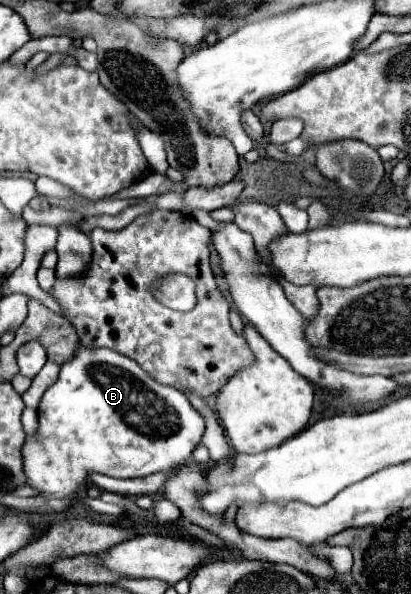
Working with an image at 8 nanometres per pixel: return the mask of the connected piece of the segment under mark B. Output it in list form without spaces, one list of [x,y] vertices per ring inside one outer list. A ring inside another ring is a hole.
[[[80,346],[76,356],[60,368],[60,376],[58,376],[56,384],[52,384],[44,392],[44,396],[40,400],[40,406],[38,406],[38,424],[40,424],[38,426],[38,438],[28,438],[26,446],[24,446],[24,468],[26,468],[28,484],[36,486],[36,490],[42,490],[44,498],[68,498],[68,496],[76,494],[80,484],[88,482],[90,472],[108,474],[112,478],[142,478],[142,476],[154,474],[154,472],[168,472],[168,470],[176,468],[176,464],[184,464],[192,456],[192,452],[200,446],[204,430],[206,430],[206,422],[204,422],[202,414],[192,408],[192,404],[188,402],[188,398],[180,390],[156,384],[156,380],[152,380],[140,366],[132,364],[132,360],[128,360],[126,356],[116,354],[114,350],[106,350],[106,348],[90,350],[90,348],[84,348],[84,346]]]

